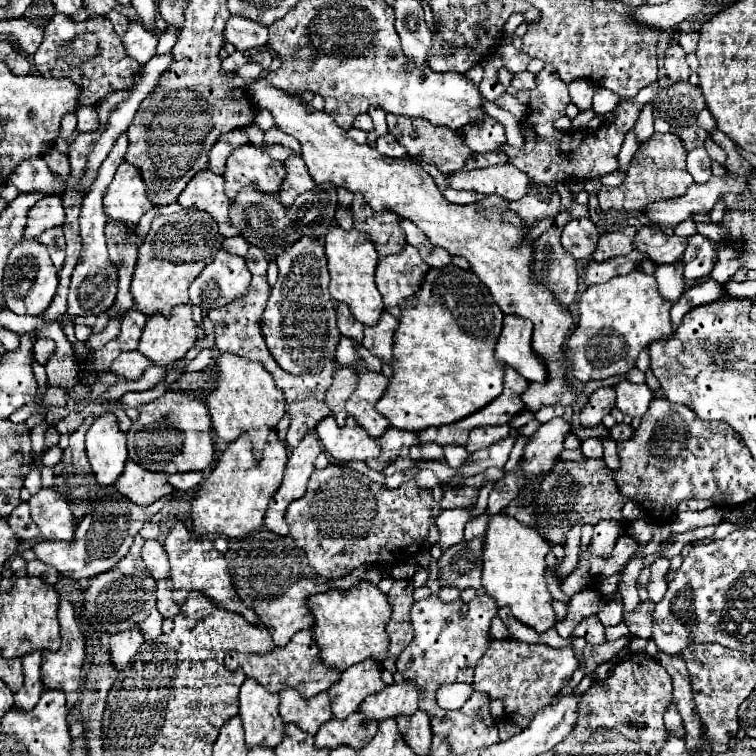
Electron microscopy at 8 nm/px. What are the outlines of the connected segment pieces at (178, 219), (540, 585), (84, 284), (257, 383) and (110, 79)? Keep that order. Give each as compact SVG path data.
M184 209L172 217L156 217L152 221L152 227L144 239L144 243L140 245L140 253L138 253L138 261L136 261L136 271L132 277L132 297L134 297L134 305L138 311L142 311L144 315L154 315L154 313L162 313L168 315L170 309L174 305L180 303L188 303L188 287L190 283L198 277L198 271L202 271L202 267L206 267L206 263L210 263L210 259L216 255L216 251L220 251L218 247L218 239L222 241L222 237L218 235L216 223L198 209Z
M498 513L490 519L482 551L482 585L486 593L496 599L498 607L510 607L512 615L526 627L532 627L536 633L544 633L556 623L552 609L554 599L546 583L544 557L548 551L550 545L538 535L536 529L526 527L504 513Z
M122 133L116 139L116 143L114 143L112 151L108 153L108 157L104 159L92 191L82 201L82 213L80 213L82 251L80 251L80 259L78 259L78 263L74 267L74 273L72 273L72 283L70 283L70 293L68 293L68 311L66 313L70 317L98 315L98 313L110 309L112 303L114 303L114 299L116 299L118 271L116 271L116 263L110 261L110 257L108 257L108 247L106 247L106 241L104 241L106 215L104 215L104 209L102 209L102 197L104 197L104 191L106 191L110 179L114 177L114 171L124 161L126 149L128 149L128 137L126 137L126 133Z
M220 353L218 357L218 379L216 389L208 393L208 411L212 417L212 429L222 441L236 441L240 433L248 433L256 460L262 457L260 445L265 445L270 431L276 429L278 421L286 413L286 401L282 391L274 385L274 379L264 367L256 361L240 359L232 353Z
M56 13L44 27L44 41L34 53L34 67L42 77L68 77L82 87L78 105L96 105L114 91L130 89L134 85L134 75L142 69L140 63L134 63L134 59L126 55L126 47L120 41L122 39L114 33L112 23L106 17L76 23L70 17Z

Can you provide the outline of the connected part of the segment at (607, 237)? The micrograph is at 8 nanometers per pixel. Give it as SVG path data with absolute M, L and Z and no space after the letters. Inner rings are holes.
M622 227L614 233L608 233L608 231L602 233L598 249L594 251L592 257L596 261L606 261L606 259L612 259L618 255L628 255L634 249L634 245L632 245L634 235L636 235L634 227Z

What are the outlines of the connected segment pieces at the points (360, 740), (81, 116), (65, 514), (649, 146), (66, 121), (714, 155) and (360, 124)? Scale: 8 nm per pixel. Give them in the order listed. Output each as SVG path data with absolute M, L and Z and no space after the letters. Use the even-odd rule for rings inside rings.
M356 711L350 719L330 719L324 723L314 737L314 745L318 745L318 749L334 749L340 745L362 749L376 735L376 731L378 723L364 723L362 713Z
M78 107L78 131L96 131L98 129L98 113L94 107Z
M40 489L28 501L32 519L40 527L42 539L54 541L72 541L74 539L74 517L68 505L68 499L54 489Z
M654 133L648 141L644 141L638 147L636 155L632 157L624 183L620 187L602 187L598 191L600 209L604 213L600 219L602 223L598 227L604 231L606 223L640 215L648 203L680 197L686 193L686 189L692 183L694 179L686 171L686 149L682 147L680 137L676 133ZM620 211L626 211L626 213L620 213Z
M74 113L64 115L62 117L62 123L60 123L60 135L64 139L70 139L74 135L74 131L76 131L76 115Z
M708 137L706 139L706 143L704 143L704 147L706 147L706 151L708 151L708 155L710 155L710 159L714 159L714 161L720 161L722 165L726 163L726 153Z
M368 113L358 115L358 117L354 119L354 127L356 127L356 129L366 131L366 133L368 133L368 137L370 137L370 145L374 145L374 127L372 127L372 119L370 119L370 115L368 115Z

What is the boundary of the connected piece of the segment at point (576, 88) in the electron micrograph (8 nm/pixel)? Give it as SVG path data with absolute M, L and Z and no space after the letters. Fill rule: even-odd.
M576 79L574 83L568 83L570 87L570 97L572 103L578 107L578 111L592 109L592 95L594 95L594 85L586 79Z

